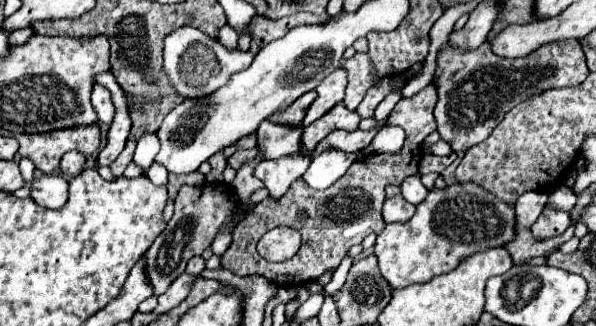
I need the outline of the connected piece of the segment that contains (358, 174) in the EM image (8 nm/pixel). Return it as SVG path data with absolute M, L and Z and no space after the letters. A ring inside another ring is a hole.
M433 83L423 87L415 97L405 99L401 97L395 109L391 111L387 123L389 125L401 125L407 133L405 145L399 153L393 155L369 155L363 157L363 161L355 161L351 169L329 189L317 191L309 187L303 179L295 181L291 189L283 195L283 199L265 199L263 203L257 203L253 211L247 213L247 217L235 227L233 231L233 243L231 247L221 255L221 265L229 271L233 271L239 277L247 275L261 275L275 285L303 285L307 281L319 279L325 271L335 271L343 257L347 255L349 247L361 243L369 233L381 233L385 227L385 221L381 217L381 207L385 201L385 187L387 185L401 185L403 179L419 171L421 161L421 143L423 139L435 131L435 117L433 109L437 103L437 89ZM305 213L305 221L299 223L297 215ZM287 225L301 233L303 245L299 253L283 263L269 263L261 259L255 251L257 241L263 233L269 229Z

